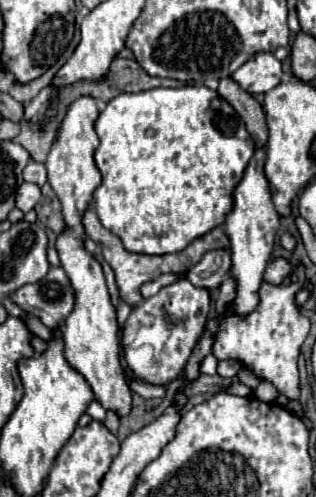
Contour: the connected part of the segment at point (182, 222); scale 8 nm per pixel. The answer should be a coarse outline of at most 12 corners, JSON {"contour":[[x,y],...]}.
{"contour":[[206,86],[96,120],[94,210],[134,254],[220,226],[254,154]]}

